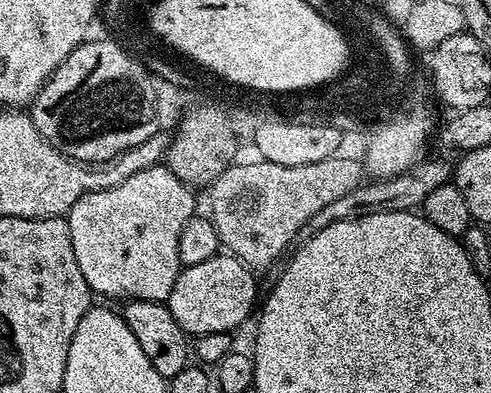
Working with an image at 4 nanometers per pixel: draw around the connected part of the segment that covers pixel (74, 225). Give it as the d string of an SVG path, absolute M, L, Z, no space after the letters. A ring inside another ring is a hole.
M166 166L147 168L134 178L126 178L110 190L88 192L66 217L70 226L70 242L74 242L74 258L78 258L78 270L91 286L97 297L113 296L119 302L129 300L167 301L170 290L182 267L180 262L180 239L182 230L197 215L197 193L178 179Z

